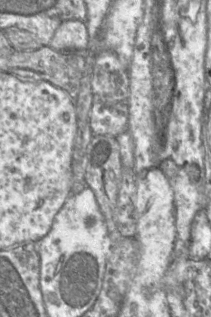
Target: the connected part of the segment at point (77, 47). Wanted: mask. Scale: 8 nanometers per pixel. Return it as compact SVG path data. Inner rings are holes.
M79 20L64 21L56 29L52 39L49 42L49 46L56 51L82 51L88 46L90 49L90 42L85 22Z

